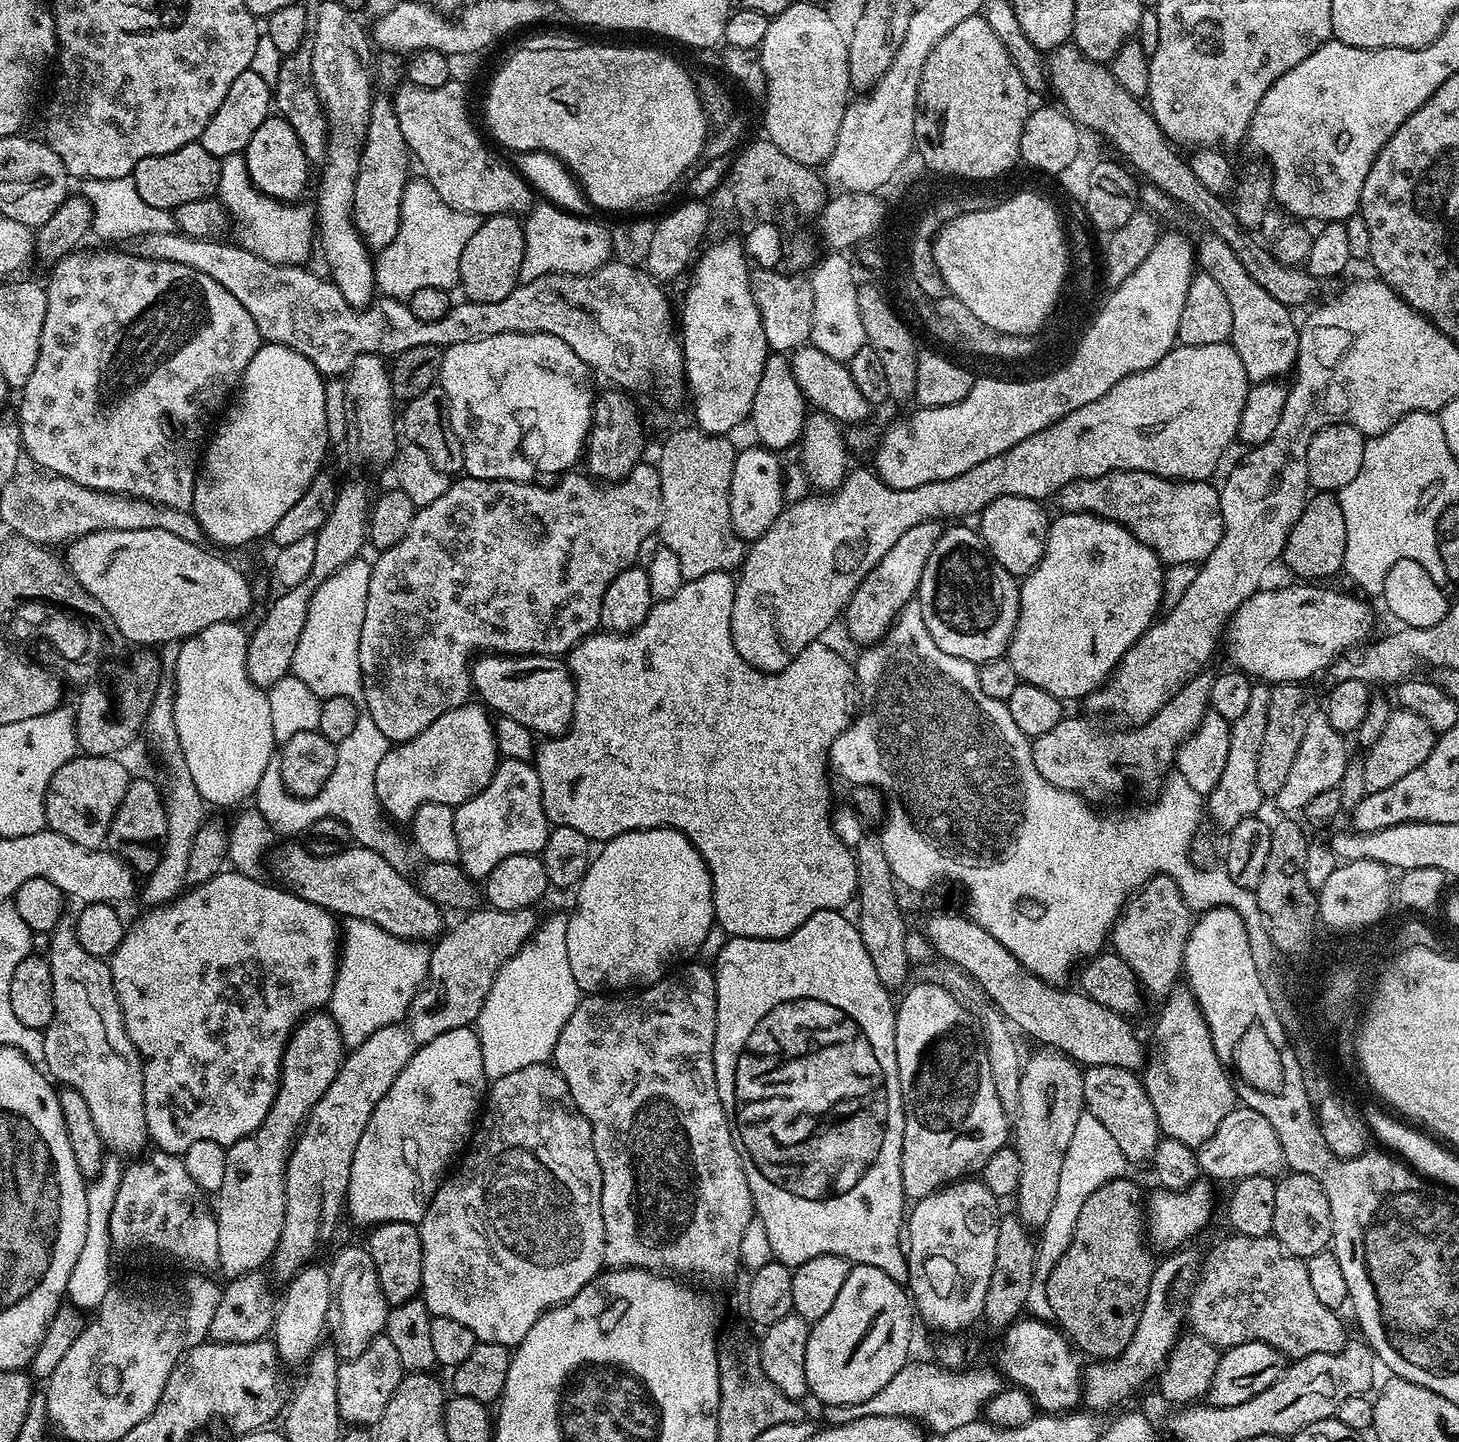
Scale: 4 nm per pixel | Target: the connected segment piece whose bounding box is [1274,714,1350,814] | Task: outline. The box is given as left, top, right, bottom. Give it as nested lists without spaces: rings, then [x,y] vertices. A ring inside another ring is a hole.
[[[1317,714],[1310,718],[1306,725],[1306,734],[1302,734],[1302,746],[1298,746],[1298,754],[1294,757],[1294,766],[1282,790],[1274,798],[1274,804],[1281,808],[1284,814],[1300,814],[1309,805],[1312,798],[1323,791],[1330,790],[1340,784],[1340,779],[1348,776],[1348,744],[1345,733],[1334,730],[1327,715]]]

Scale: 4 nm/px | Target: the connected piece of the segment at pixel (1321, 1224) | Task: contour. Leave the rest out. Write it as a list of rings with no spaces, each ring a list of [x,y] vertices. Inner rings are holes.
[[[1289,1171],[1287,1174],[1281,1175],[1276,1180],[1276,1189],[1274,1190],[1274,1222],[1272,1223],[1271,1235],[1278,1238],[1278,1242],[1282,1242],[1282,1246],[1286,1246],[1286,1250],[1290,1250],[1290,1254],[1295,1256],[1303,1256],[1305,1258],[1325,1251],[1332,1243],[1332,1219],[1330,1218],[1330,1202],[1326,1198],[1326,1190],[1320,1185],[1310,1174],[1302,1174],[1301,1172]]]

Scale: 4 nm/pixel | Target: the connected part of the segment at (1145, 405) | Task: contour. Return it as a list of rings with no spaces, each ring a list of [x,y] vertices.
[[[1231,343],[1211,344],[1201,348],[1189,344],[1180,344],[1173,346],[1154,366],[1150,366],[1141,372],[1135,372],[1133,376],[1123,376],[1118,383],[1110,386],[1110,390],[1106,390],[1106,394],[1102,394],[1102,398],[1098,398],[1094,402],[1086,402],[1086,406],[1078,406],[1078,410],[1066,414],[1063,420],[1050,425],[1046,430],[1018,442],[1018,446],[1014,446],[1002,454],[994,454],[994,458],[986,458],[986,462],[978,462],[978,466],[970,466],[970,470],[966,470],[949,480],[926,482],[922,486],[914,486],[910,490],[898,490],[889,486],[885,480],[881,480],[871,467],[853,467],[844,477],[840,487],[831,494],[812,494],[816,496],[810,497],[809,500],[796,500],[793,504],[791,501],[784,511],[778,514],[778,518],[774,518],[770,530],[766,530],[766,534],[762,534],[758,539],[751,541],[744,562],[738,569],[736,597],[730,610],[730,634],[734,638],[734,646],[738,650],[738,654],[742,654],[745,662],[760,672],[780,672],[786,666],[790,666],[790,662],[795,656],[802,654],[802,650],[806,650],[806,646],[817,643],[823,637],[820,635],[839,616],[841,619],[842,613],[848,607],[850,598],[856,593],[856,587],[868,576],[871,568],[884,557],[886,550],[890,550],[890,546],[894,546],[894,542],[898,542],[898,538],[902,538],[902,534],[906,534],[906,530],[910,530],[910,526],[918,526],[922,522],[930,522],[931,520],[960,522],[963,521],[960,520],[963,516],[973,515],[972,517],[975,517],[984,511],[984,507],[991,500],[1003,496],[1021,496],[1022,498],[1044,502],[1047,501],[1046,498],[1051,492],[1052,495],[1059,493],[1060,489],[1065,488],[1067,484],[1072,484],[1076,480],[1092,480],[1095,476],[1105,476],[1108,472],[1149,472],[1150,474],[1158,474],[1167,480],[1208,480],[1212,478],[1216,472],[1216,467],[1220,464],[1220,459],[1224,456],[1224,451],[1231,446],[1232,440],[1234,444],[1237,439],[1240,431],[1240,419],[1242,418],[1242,406],[1246,406],[1246,394],[1249,387],[1250,381],[1246,374],[1246,366],[1242,366],[1242,358],[1238,358],[1238,354],[1232,349]]]

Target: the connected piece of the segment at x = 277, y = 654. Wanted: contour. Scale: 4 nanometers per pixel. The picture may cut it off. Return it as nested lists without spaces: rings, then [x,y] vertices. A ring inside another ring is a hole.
[[[352,480],[349,484],[346,482],[340,484],[340,493],[334,502],[334,510],[330,510],[330,518],[326,518],[324,525],[320,527],[320,531],[316,533],[316,545],[314,546],[314,570],[310,570],[306,581],[299,583],[289,589],[285,589],[278,597],[262,622],[257,626],[255,632],[249,635],[247,646],[247,674],[254,683],[262,689],[269,689],[276,685],[278,681],[285,679],[292,667],[294,650],[297,649],[298,638],[301,637],[302,627],[305,626],[306,614],[309,610],[310,598],[314,594],[314,590],[322,582],[326,582],[326,578],[330,578],[340,568],[345,568],[350,561],[357,559],[361,555],[360,552],[366,548],[368,540],[368,517],[370,496],[368,500],[368,492],[364,489],[364,484],[360,480]]]

